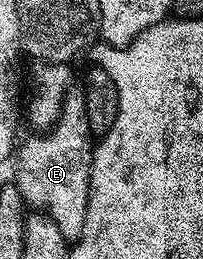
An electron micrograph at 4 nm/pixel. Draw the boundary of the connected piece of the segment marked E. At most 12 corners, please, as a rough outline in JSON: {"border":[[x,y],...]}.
{"border":[[82,90],[18,148],[28,208],[65,238],[85,221],[93,136]]}

